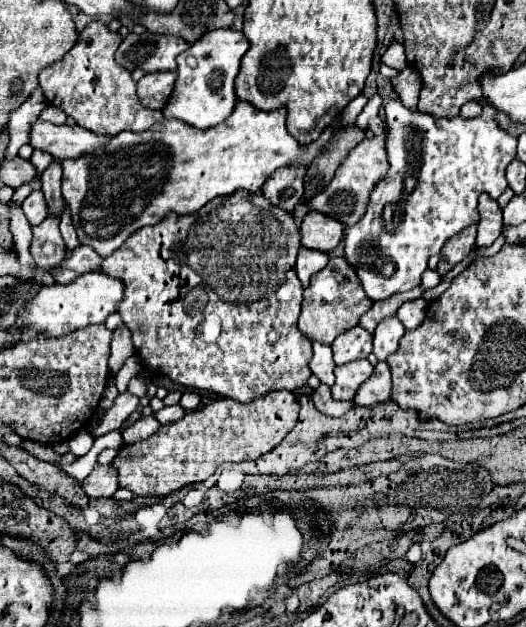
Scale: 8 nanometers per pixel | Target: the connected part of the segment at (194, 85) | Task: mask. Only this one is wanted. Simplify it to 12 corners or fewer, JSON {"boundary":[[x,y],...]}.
{"boundary":[[215,29],[177,57],[163,115],[223,123],[249,43]]}

